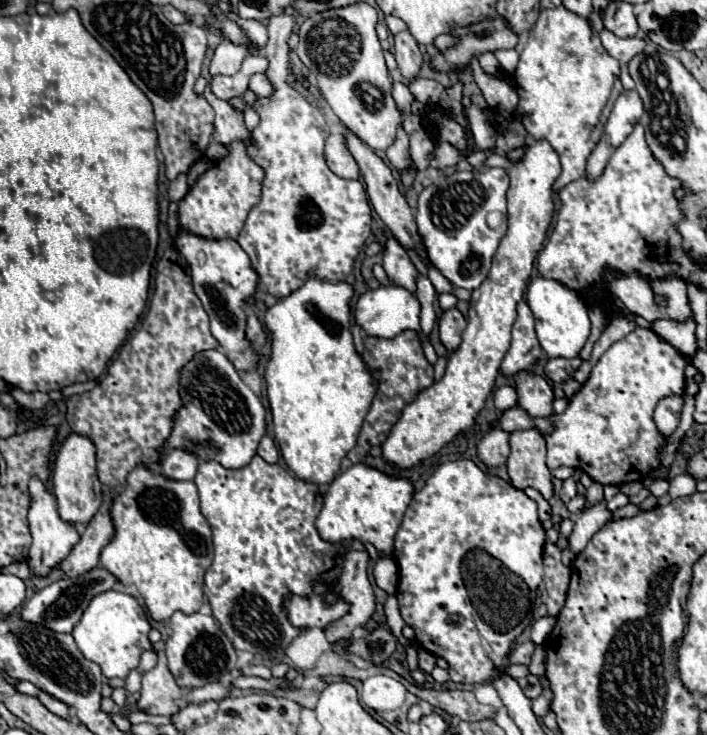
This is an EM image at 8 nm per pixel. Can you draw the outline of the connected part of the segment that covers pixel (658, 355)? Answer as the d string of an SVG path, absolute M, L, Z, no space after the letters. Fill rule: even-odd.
M636 327L636 331L628 333L624 339L616 341L596 363L590 379L582 385L582 389L572 397L566 411L562 415L552 415L554 433L546 437L548 443L548 469L554 471L560 465L580 469L588 473L596 483L602 485L622 485L626 483L628 473L638 473L648 477L660 465L660 449L666 445L666 439L658 433L658 427L652 419L654 407L662 397L680 395L686 385L686 367L688 359L682 357L670 343L660 341L654 331Z

